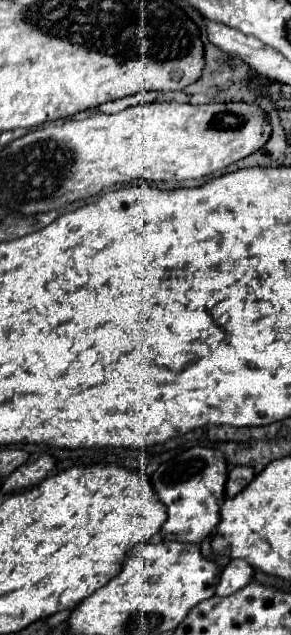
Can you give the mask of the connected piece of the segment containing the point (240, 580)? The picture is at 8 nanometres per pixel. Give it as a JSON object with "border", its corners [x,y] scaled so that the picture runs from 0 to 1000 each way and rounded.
{"border":[[[797,882],[763,901],[742,935],[749,939],[790,939],[811,929],[838,926],[866,913],[866,907],[873,907],[873,898],[859,898],[832,882]]]}

